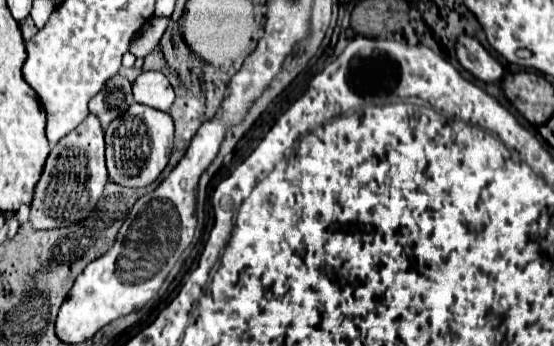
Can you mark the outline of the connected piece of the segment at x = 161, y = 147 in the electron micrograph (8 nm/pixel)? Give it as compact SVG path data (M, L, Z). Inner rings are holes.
M131 104L129 110L117 118L105 132L107 144L107 170L111 182L121 186L143 188L157 180L167 166L173 148L173 118L167 112L145 108L143 104Z

